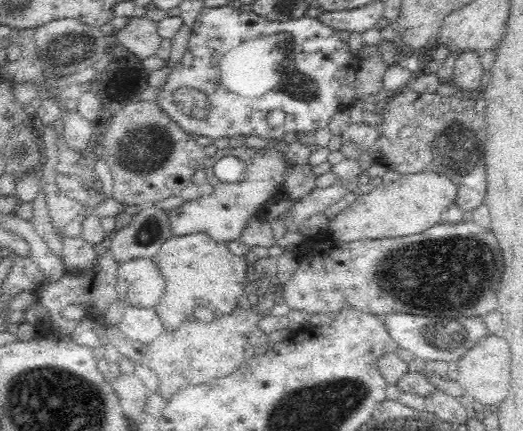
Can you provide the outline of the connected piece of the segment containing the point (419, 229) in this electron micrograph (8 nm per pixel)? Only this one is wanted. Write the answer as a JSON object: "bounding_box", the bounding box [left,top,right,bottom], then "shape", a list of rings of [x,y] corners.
{"bounding_box":[324,172,458,242],"shape":[[[433,172],[408,174],[393,183],[379,184],[366,194],[358,193],[349,207],[330,220],[324,236],[331,242],[355,242],[423,233],[445,220],[445,211],[458,197],[458,187],[450,178]]]}

